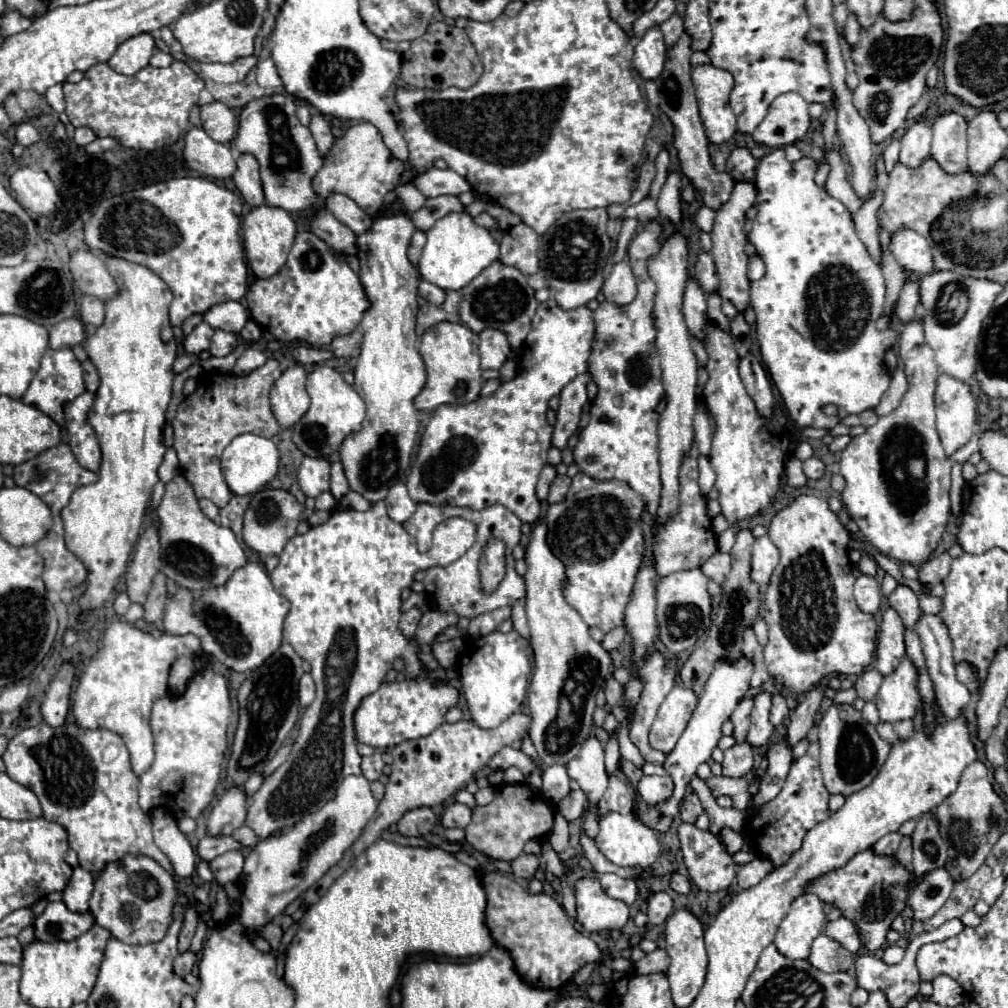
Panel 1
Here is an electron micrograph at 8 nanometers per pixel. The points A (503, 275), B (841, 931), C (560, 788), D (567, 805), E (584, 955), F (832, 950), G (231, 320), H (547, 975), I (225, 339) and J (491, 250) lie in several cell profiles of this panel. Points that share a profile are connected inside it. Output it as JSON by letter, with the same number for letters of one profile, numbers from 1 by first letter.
{"A":1,"B":2,"C":3,"D":4,"E":5,"F":6,"G":7,"H":5,"I":8,"J":9}

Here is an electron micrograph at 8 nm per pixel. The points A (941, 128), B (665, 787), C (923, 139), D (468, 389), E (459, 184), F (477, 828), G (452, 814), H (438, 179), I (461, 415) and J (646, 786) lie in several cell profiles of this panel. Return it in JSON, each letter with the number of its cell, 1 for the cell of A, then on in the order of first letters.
{"A":1,"B":2,"C":3,"D":4,"E":5,"F":6,"G":7,"H":5,"I":8,"J":2}

